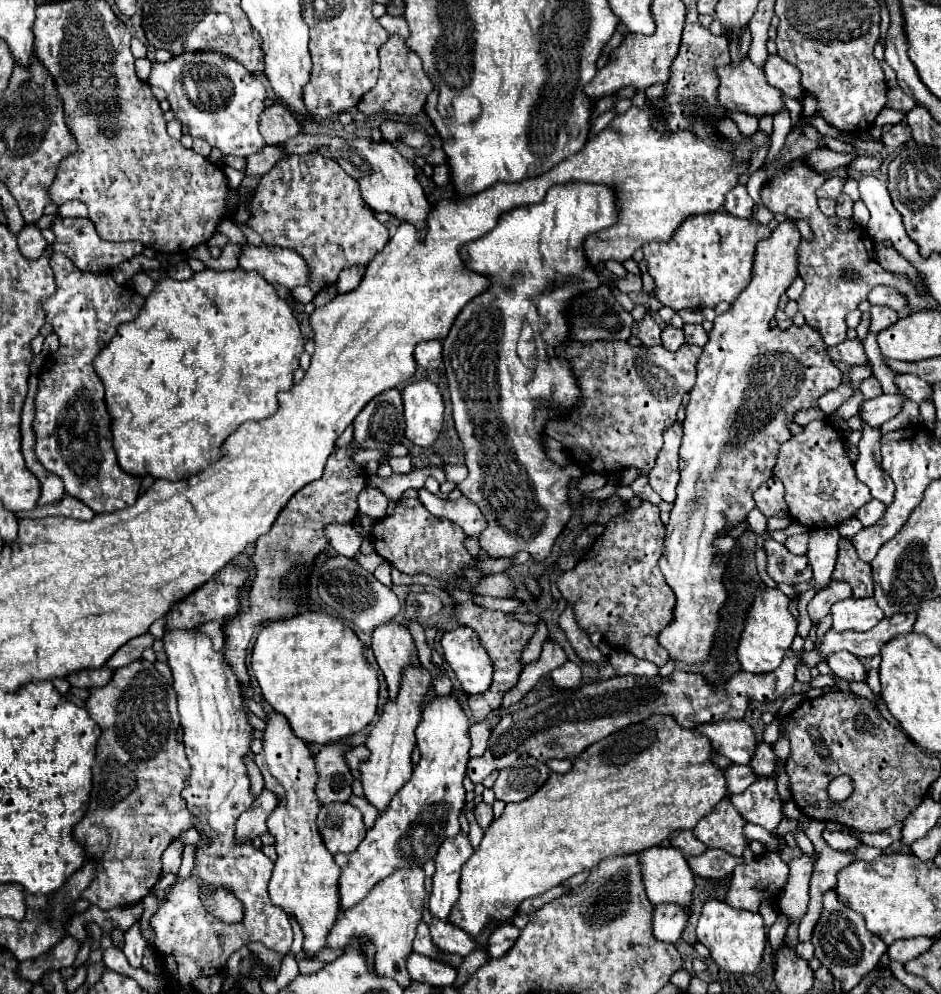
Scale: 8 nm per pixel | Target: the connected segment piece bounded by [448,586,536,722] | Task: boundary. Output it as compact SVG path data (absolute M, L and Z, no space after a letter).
M456 586L448 588L448 594L454 598L454 602L458 604L458 620L464 626L470 626L474 632L478 632L478 638L482 638L482 646L486 648L490 660L494 662L494 682L490 686L490 690L486 690L486 694L478 694L478 696L468 696L468 706L472 710L472 716L476 722L482 722L492 710L500 708L502 696L518 682L520 676L520 654L524 650L524 646L530 642L536 624L522 624L518 620L514 620L512 614L504 614L504 612L494 612L494 610L484 610L480 606L476 606L472 602L472 592L460 590Z

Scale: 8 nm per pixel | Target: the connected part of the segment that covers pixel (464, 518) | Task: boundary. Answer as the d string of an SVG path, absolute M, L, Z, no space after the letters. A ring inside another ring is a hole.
M422 488L418 500L426 506L426 510L430 514L434 514L434 516L439 518L452 520L458 526L462 526L462 530L466 530L468 536L478 538L480 530L486 528L486 520L482 518L482 512L466 496L462 496L460 500L452 501L448 498L434 496L426 488Z

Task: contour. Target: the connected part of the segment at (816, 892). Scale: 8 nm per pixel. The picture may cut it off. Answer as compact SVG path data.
M808 820L808 828L806 828L806 834L808 834L808 838L812 840L812 844L814 844L814 850L818 852L818 862L816 862L816 866L814 866L814 872L812 872L812 880L810 880L810 904L808 904L808 912L806 912L806 916L802 918L802 922L800 922L800 940L802 942L806 942L806 940L810 940L810 936L812 936L812 930L814 930L814 926L816 926L816 922L818 922L818 914L822 912L822 894L826 892L826 890L830 890L830 888L834 888L836 886L836 874L844 868L844 866L848 866L854 858L860 858L860 860L866 860L866 862L870 862L870 860L874 860L874 858L878 858L878 856L882 856L884 854L884 850L882 848L872 848L872 846L866 846L866 844L858 844L856 848L852 848L852 850L846 850L846 852L840 852L840 850L832 850L824 840L822 840L822 831L825 829L825 822L820 820Z

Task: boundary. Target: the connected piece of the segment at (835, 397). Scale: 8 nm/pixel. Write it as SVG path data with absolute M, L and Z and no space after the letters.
M842 382L836 390L830 390L824 396L820 396L816 406L818 406L818 410L822 410L826 414L826 418L830 418L840 408L840 404L844 404L852 394L854 394L854 388L848 382Z

